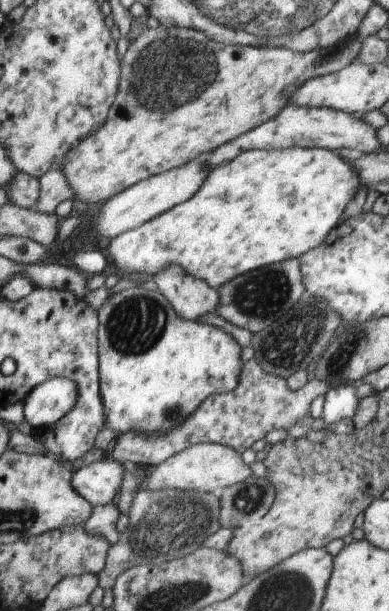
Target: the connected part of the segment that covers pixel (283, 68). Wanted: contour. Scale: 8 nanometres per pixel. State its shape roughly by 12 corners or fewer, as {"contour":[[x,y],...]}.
{"contour":[[145,27],[65,157],[103,202],[276,117],[361,38],[300,53]]}

